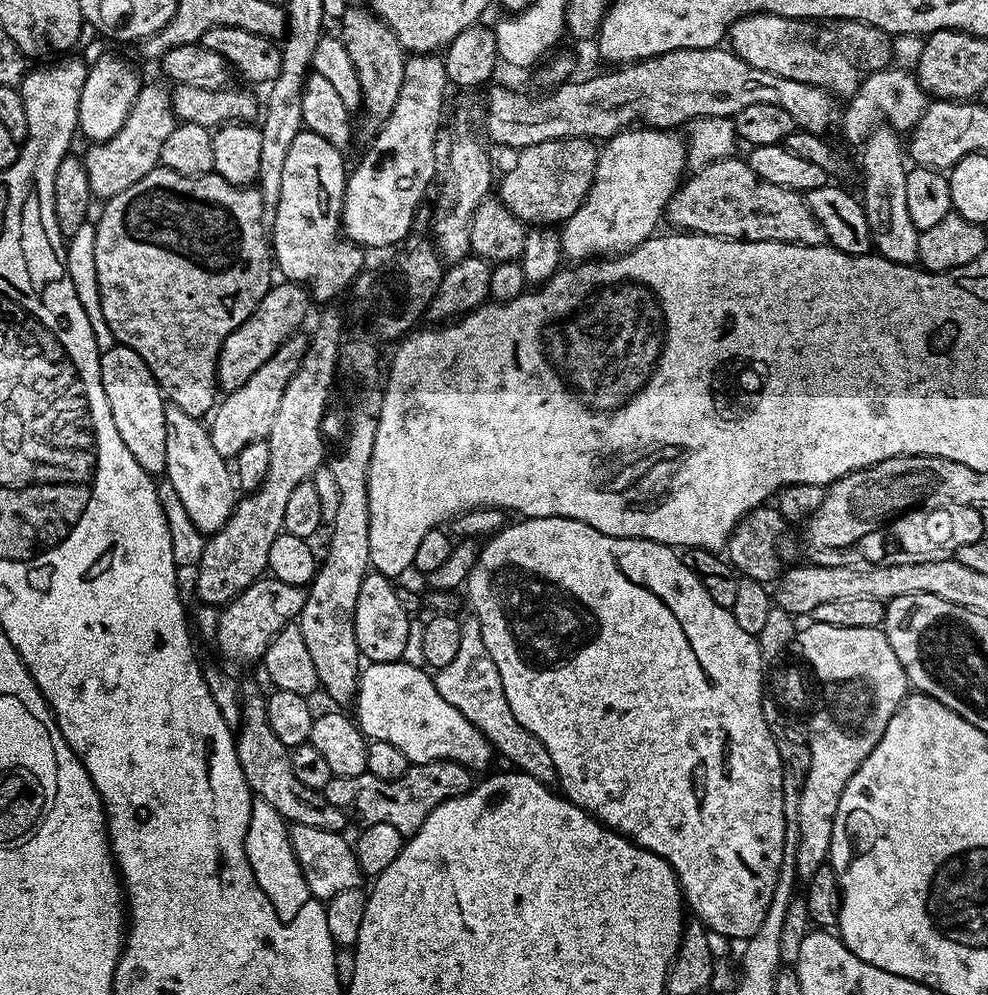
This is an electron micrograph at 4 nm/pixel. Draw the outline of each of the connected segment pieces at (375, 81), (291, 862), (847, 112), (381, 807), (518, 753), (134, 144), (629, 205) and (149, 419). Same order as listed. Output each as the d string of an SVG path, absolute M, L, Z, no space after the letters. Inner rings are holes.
M349 6L346 14L340 17L338 27L338 35L346 46L346 54L350 54L354 70L358 70L362 112L375 122L383 122L394 110L394 104L398 102L398 94L402 90L405 50L388 23L363 6Z
M253 799L250 810L250 826L246 830L246 858L250 862L250 870L254 870L254 878L258 886L262 886L262 894L270 898L278 918L285 922L295 921L299 912L304 911L310 893L306 886L306 878L298 866L298 858L292 849L288 837L289 825L270 806L270 802Z
M889 66L880 72L869 72L861 79L858 91L845 103L848 105L840 116L840 132L856 146L863 145L869 134L883 124L897 133L908 134L916 127L929 103L928 93L922 90L909 69Z
M440 760L412 764L397 780L374 778L374 774L369 772L357 776L333 776L322 791L349 821L356 823L357 820L360 826L386 822L407 838L420 829L422 822L426 822L428 815L442 802L469 792L474 783L472 776L473 773L463 764Z
M474 614L463 617L458 654L448 666L435 673L434 679L442 698L454 706L458 714L465 716L491 742L493 749L512 763L509 765L513 769L530 774L530 778L547 785L557 779L550 750L514 718L514 710L510 710L510 702L506 702L506 690L502 690L502 674L498 674L498 666L494 666L494 658L490 658L490 650L486 650L486 642L482 642L482 630Z
M145 83L140 89L129 116L122 123L116 136L100 143L93 143L82 159L86 166L86 178L93 197L107 202L112 197L130 190L134 182L146 178L150 170L160 164L163 143L178 125L175 112L172 111L172 92L160 84Z
M633 126L610 137L599 149L588 195L585 196L582 206L578 206L578 210L574 210L574 214L570 214L570 218L565 220L559 229L560 250L567 259L568 256L572 259L569 261L587 262L597 258L621 256L623 252L632 252L642 242L652 239L659 229L656 227L659 226L660 220L662 224L668 199L676 193L685 175L686 144L681 137L679 140L676 134L672 130Z
M113 343L100 354L100 381L110 402L110 414L126 450L134 454L134 462L149 474L166 473L166 397L150 374L146 362L124 344Z

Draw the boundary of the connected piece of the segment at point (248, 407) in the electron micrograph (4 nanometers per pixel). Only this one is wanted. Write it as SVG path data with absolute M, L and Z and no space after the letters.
M303 335L289 336L277 352L266 358L266 362L262 362L262 366L258 366L258 370L254 370L254 374L250 374L250 378L246 378L242 386L238 386L238 390L227 393L217 403L210 416L212 424L210 423L208 433L218 454L225 458L234 458L243 448L250 446L250 442L267 437L270 426L274 426L274 414L278 414L278 402L282 402L282 394L290 378L294 378L300 368L305 347L306 340Z

